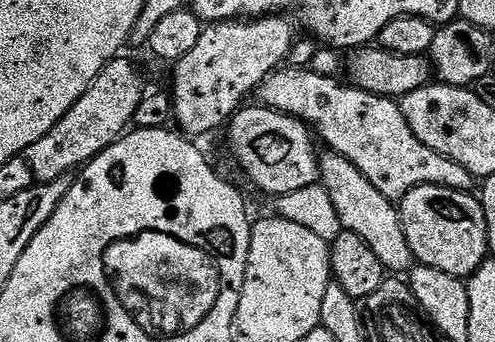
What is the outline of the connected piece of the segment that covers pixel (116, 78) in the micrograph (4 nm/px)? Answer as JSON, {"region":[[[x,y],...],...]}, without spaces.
{"region":[[[120,55],[109,62],[101,75],[93,79],[85,95],[81,95],[81,99],[77,99],[77,103],[73,103],[73,107],[69,107],[67,114],[55,124],[53,131],[37,139],[37,143],[27,149],[25,156],[38,184],[53,183],[53,179],[61,179],[82,170],[84,165],[128,132],[135,119],[137,103],[141,103],[143,98],[145,86],[138,67],[125,58]]]}

